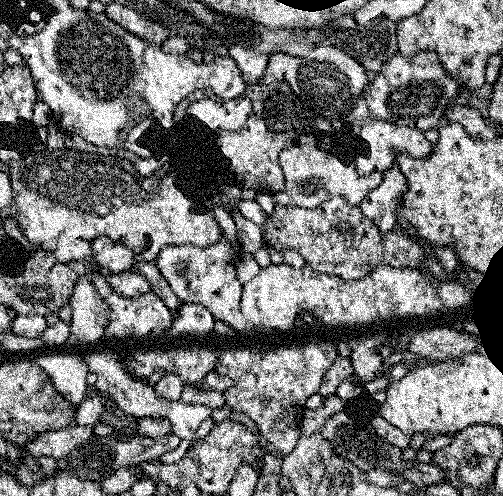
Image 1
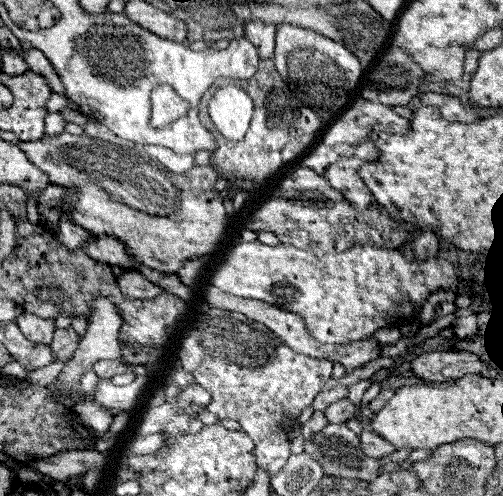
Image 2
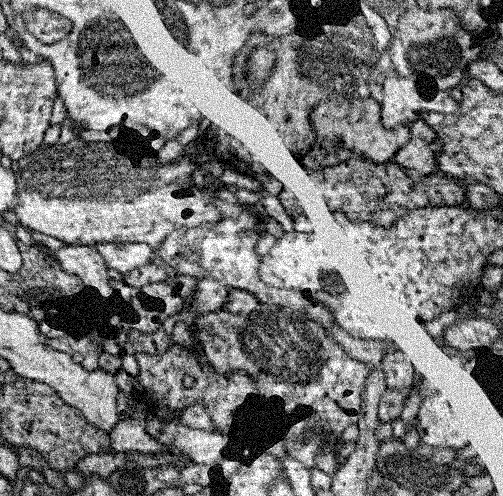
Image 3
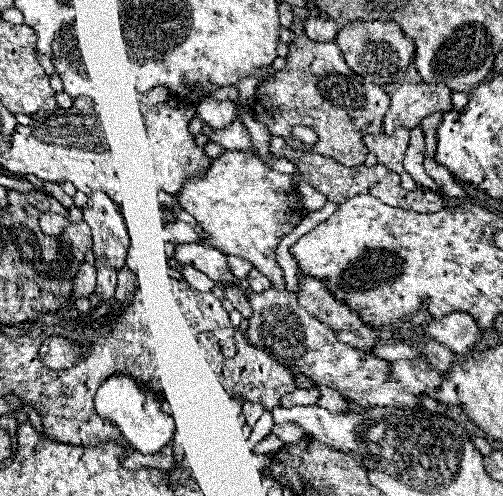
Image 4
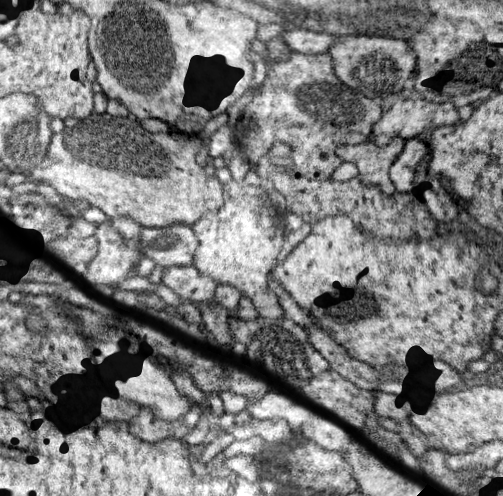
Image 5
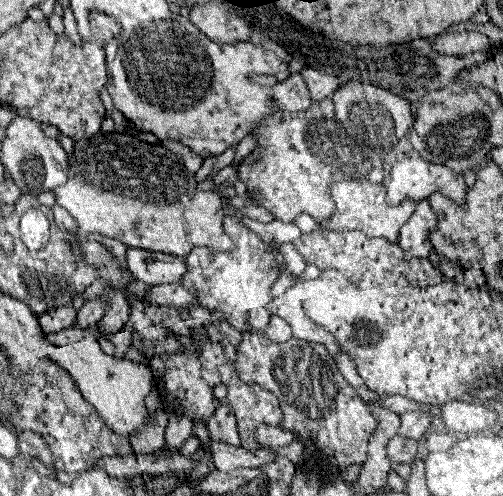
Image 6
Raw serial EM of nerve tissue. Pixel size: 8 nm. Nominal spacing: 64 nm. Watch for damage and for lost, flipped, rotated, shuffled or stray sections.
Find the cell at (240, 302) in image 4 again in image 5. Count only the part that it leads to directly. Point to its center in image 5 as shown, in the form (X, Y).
(217, 320)

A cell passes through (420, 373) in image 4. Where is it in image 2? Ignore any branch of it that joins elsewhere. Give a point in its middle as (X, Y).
(339, 413)

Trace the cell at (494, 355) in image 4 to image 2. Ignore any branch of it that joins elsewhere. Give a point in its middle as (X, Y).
(427, 416)

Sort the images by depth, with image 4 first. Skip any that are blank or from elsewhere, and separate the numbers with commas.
4, 5, 6, 3, 1, 2

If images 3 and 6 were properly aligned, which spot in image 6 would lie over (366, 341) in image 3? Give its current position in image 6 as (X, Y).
(385, 394)

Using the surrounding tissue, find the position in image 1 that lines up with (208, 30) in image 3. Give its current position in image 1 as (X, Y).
(159, 70)

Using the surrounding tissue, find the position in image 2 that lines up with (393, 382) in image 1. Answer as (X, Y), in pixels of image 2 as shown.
(383, 399)

